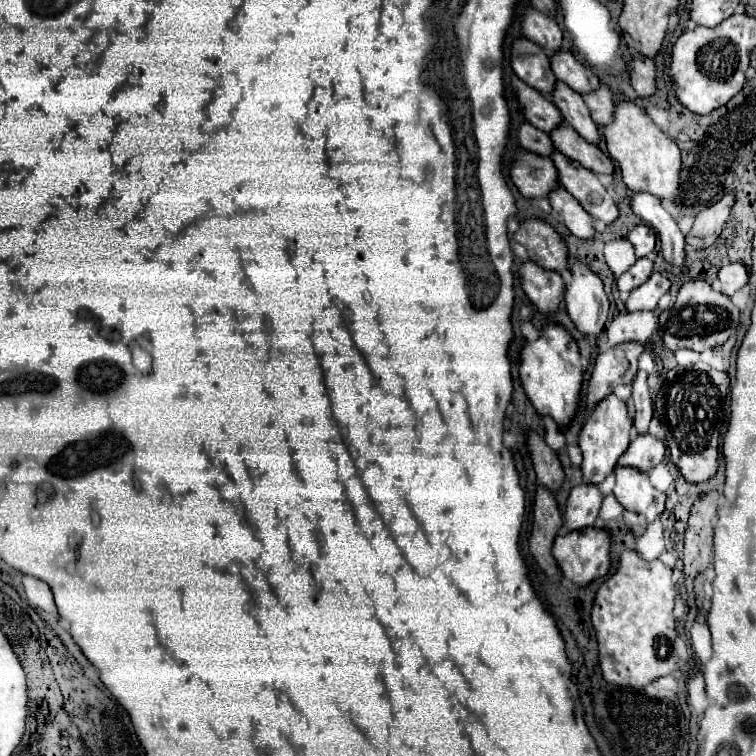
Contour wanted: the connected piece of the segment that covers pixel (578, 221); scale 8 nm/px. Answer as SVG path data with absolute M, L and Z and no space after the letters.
M561 186L555 188L549 196L551 208L555 214L561 216L561 220L565 222L565 226L577 236L577 238L593 238L595 228L593 228L593 220L591 216L581 208L581 204L567 194Z

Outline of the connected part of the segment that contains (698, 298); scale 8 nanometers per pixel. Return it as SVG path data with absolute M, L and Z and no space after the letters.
M687 282L679 288L677 302L671 310L659 316L659 336L669 350L691 348L703 352L707 348L721 346L739 326L739 310L721 292L715 292L707 282Z

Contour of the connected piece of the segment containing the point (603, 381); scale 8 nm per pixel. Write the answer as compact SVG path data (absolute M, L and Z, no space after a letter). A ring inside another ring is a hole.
M625 342L605 352L599 352L587 384L583 400L585 410L591 410L599 400L609 396L617 386L631 384L637 374L637 356L643 352L643 344Z

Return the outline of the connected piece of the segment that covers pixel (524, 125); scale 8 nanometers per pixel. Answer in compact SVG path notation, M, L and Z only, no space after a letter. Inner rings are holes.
M521 122L521 126L517 128L517 142L521 144L521 148L525 148L529 152L537 152L541 156L547 156L555 150L549 140L549 134L537 130L529 122Z

